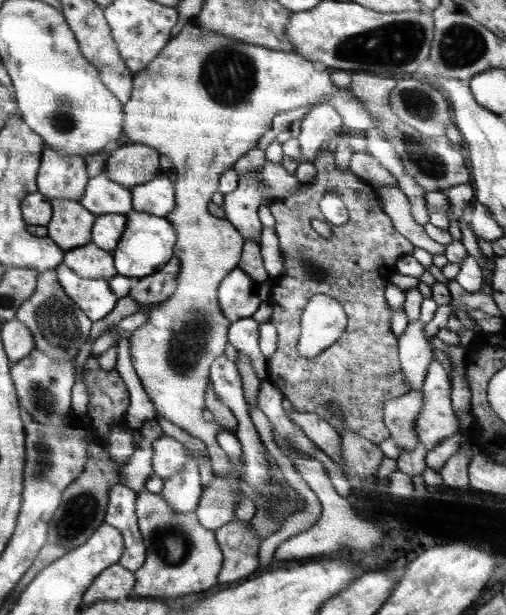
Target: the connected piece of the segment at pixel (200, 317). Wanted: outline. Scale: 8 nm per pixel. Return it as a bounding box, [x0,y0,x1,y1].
[117,22,375,478]

